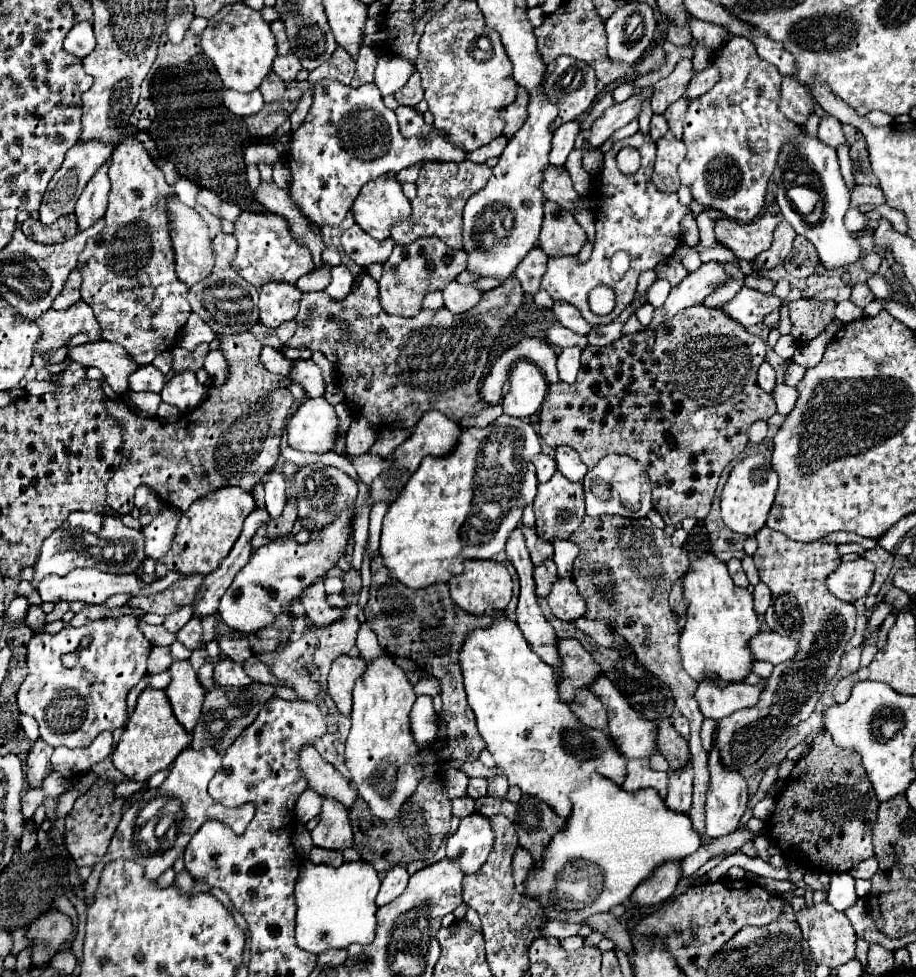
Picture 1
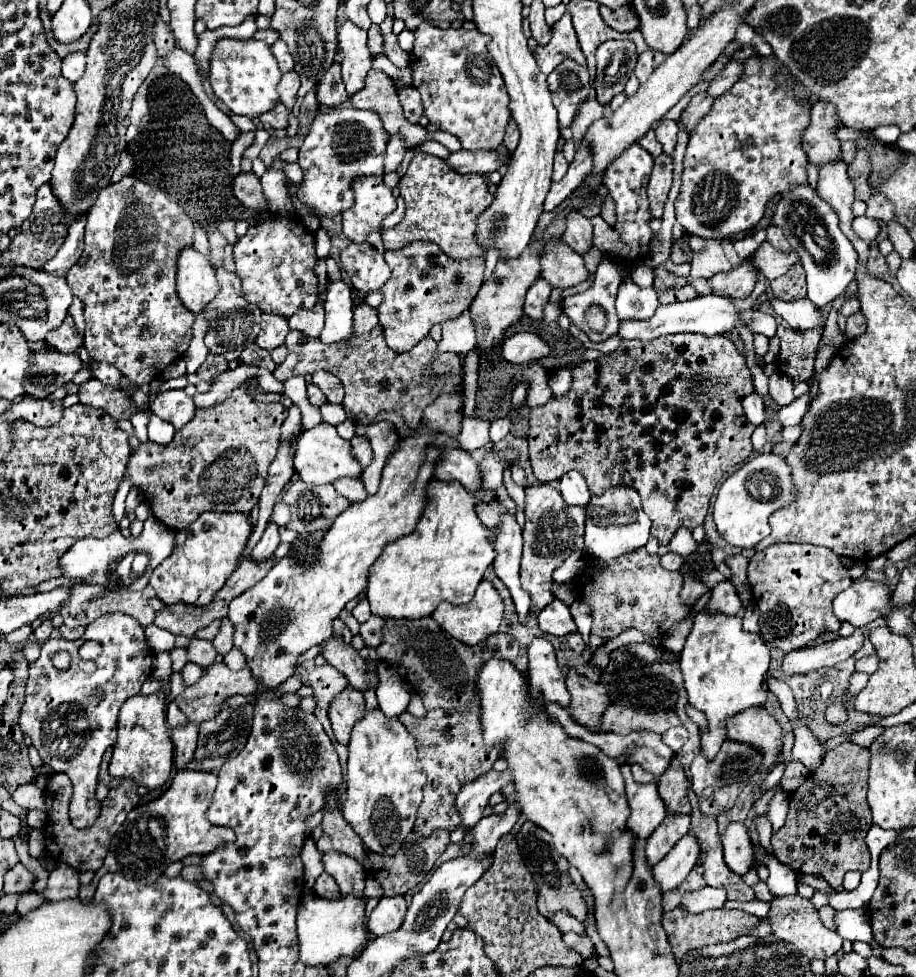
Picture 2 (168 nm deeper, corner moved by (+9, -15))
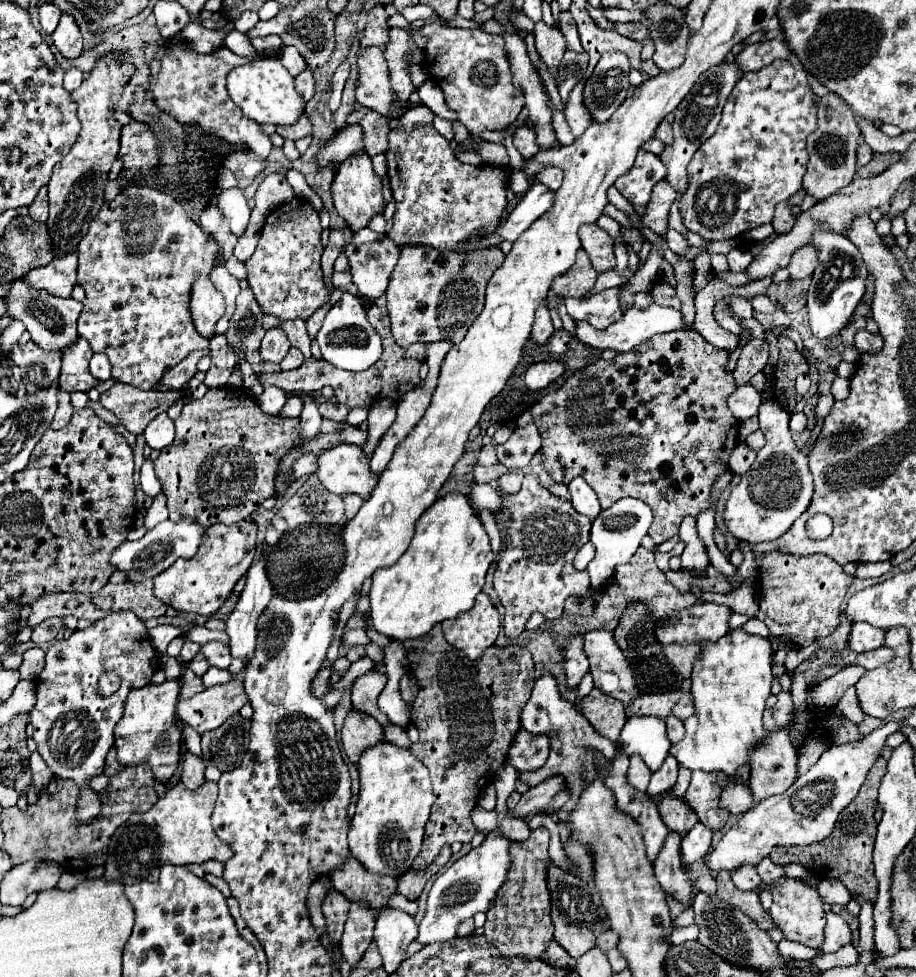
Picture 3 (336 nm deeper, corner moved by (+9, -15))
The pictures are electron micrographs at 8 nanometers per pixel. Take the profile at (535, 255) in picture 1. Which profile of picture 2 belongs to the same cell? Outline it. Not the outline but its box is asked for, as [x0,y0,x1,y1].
[524,278,552,320]

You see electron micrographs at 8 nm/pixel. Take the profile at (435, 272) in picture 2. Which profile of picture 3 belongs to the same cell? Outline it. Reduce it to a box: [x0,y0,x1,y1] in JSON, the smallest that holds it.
[386,246,504,346]

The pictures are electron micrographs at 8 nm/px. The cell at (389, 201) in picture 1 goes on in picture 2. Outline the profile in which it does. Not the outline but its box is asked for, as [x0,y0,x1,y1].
[342,176,396,242]

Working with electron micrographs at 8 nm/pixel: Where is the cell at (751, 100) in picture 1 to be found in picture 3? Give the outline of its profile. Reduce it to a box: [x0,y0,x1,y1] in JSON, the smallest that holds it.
[680,60,816,240]

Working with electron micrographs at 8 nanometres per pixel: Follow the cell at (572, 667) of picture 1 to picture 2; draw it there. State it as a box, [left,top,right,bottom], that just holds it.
[566,670,610,730]

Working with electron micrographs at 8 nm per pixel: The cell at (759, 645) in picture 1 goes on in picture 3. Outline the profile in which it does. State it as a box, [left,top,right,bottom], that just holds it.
[848,622,886,654]

